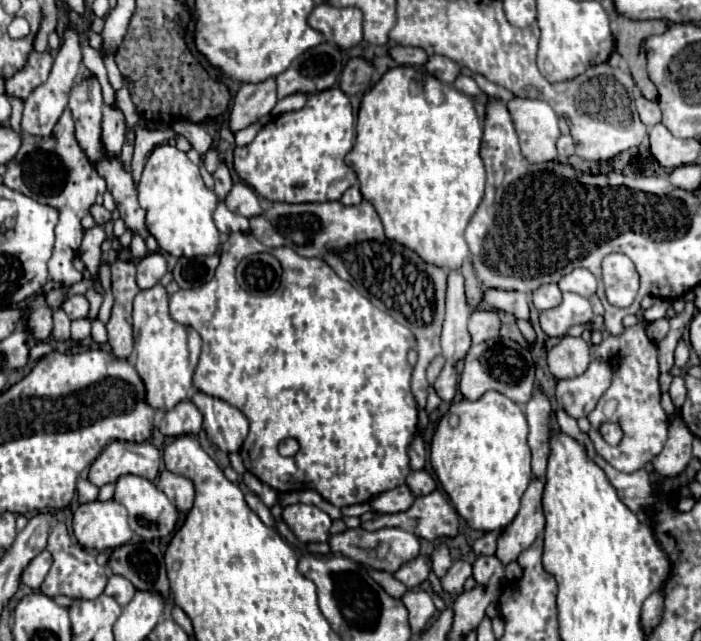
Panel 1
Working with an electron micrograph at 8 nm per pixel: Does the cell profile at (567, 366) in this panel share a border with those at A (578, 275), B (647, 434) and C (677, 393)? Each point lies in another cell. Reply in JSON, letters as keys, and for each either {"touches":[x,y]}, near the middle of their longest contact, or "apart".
{"A":"apart","B":{"touches":[589,351]},"C":"apart"}

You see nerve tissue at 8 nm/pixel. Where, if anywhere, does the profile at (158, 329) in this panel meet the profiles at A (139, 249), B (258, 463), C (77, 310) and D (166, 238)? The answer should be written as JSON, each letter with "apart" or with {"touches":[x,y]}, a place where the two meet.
{"A":"apart","B":{"touches":[194,330]},"C":"apart","D":"apart"}

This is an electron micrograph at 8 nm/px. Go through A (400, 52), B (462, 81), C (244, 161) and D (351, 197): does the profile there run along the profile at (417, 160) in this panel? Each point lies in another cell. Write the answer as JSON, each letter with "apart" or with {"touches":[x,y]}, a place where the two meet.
{"A":{"touches":[410,66]},"B":{"touches":[462,91]},"C":{"touches":[351,150]},"D":{"touches":[359,190]}}

